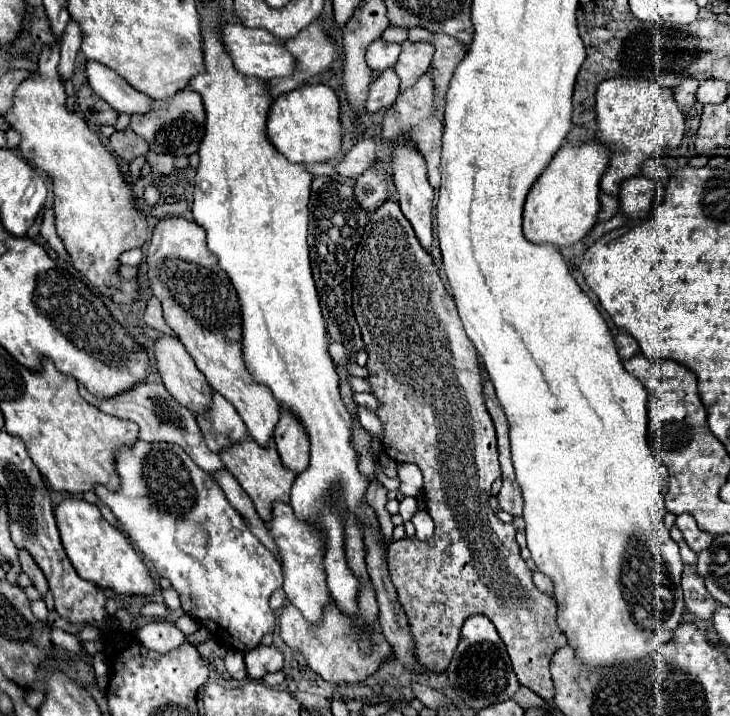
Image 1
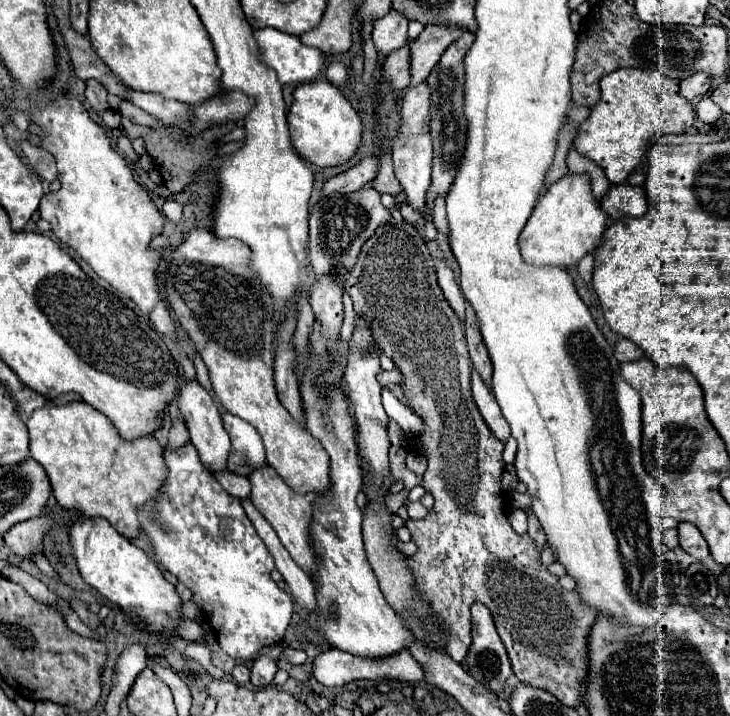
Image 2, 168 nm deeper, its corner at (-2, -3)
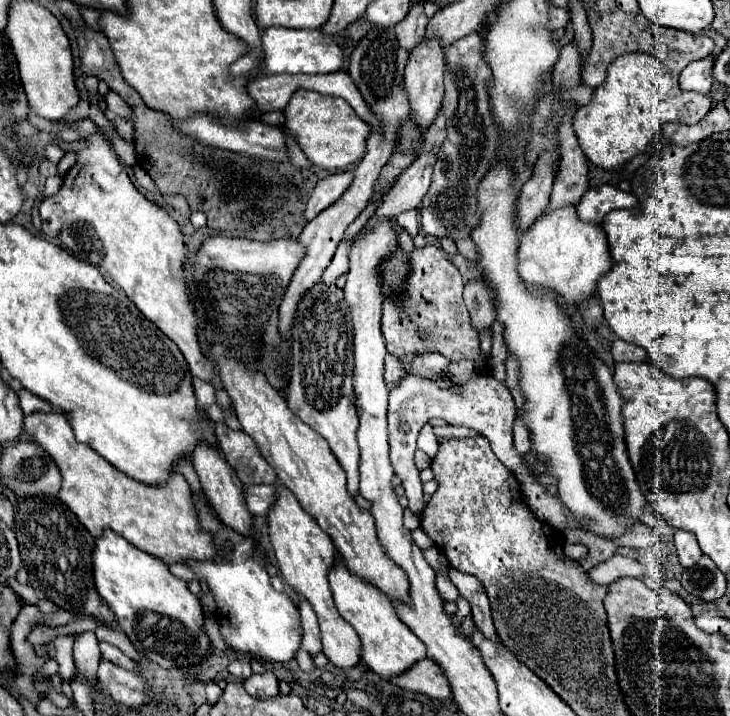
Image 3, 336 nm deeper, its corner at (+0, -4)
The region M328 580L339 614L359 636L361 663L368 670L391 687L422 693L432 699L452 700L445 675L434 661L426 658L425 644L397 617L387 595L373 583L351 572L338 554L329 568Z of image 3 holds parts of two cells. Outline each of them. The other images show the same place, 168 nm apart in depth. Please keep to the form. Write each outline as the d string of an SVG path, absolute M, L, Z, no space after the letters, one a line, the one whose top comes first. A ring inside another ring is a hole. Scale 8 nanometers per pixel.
M338 554L329 568L328 580L339 614L359 636L361 663L377 674L383 682L403 673L417 663L417 660L426 658L425 644L397 617L387 595L382 594L373 583L366 582L362 576L351 572Z
M423 658L411 665L409 669L390 678L391 687L415 691L438 700L452 700L450 688L445 675L431 659Z

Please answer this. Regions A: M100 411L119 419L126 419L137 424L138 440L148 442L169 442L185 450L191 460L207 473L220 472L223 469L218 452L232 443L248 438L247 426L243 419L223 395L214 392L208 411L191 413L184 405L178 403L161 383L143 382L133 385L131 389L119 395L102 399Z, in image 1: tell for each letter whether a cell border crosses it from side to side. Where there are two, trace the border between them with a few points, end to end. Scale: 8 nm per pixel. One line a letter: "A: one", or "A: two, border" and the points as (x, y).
A: two, border (194, 414), (193, 416), (206, 446), (217, 453)

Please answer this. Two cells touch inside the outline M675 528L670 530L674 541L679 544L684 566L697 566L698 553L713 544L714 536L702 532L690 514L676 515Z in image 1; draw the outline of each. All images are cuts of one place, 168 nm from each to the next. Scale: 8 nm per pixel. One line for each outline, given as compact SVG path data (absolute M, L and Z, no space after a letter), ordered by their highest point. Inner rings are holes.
M681 514L676 515L676 518L674 527L680 530L680 534L682 534L687 546L692 551L700 553L703 549L708 549L713 544L714 536L710 535L709 532L702 532L702 529L698 528L693 516Z
M675 528L671 529L670 534L672 538L674 538L674 541L676 541L676 543L679 544L680 554L681 554L684 566L686 565L697 566L698 553L696 553L696 551L692 551L691 548L687 546L687 543L684 537L682 537L682 534L680 534L680 530Z

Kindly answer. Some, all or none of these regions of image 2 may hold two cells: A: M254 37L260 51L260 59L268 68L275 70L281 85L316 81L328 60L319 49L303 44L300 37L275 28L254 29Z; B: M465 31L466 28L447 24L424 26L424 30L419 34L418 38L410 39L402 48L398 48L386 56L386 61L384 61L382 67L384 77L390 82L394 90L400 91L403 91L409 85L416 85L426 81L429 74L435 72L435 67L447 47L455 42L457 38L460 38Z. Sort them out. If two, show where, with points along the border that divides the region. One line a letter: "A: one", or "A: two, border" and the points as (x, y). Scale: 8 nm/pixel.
A: one
B: two, border (413, 40), (409, 45), (410, 84)

